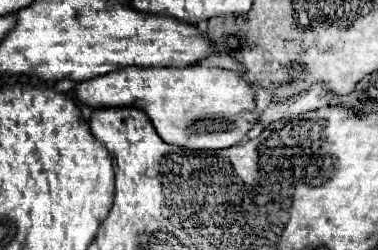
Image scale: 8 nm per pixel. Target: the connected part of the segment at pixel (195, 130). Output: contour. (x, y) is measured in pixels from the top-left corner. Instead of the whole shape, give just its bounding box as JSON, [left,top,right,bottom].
[73,64,257,150]

